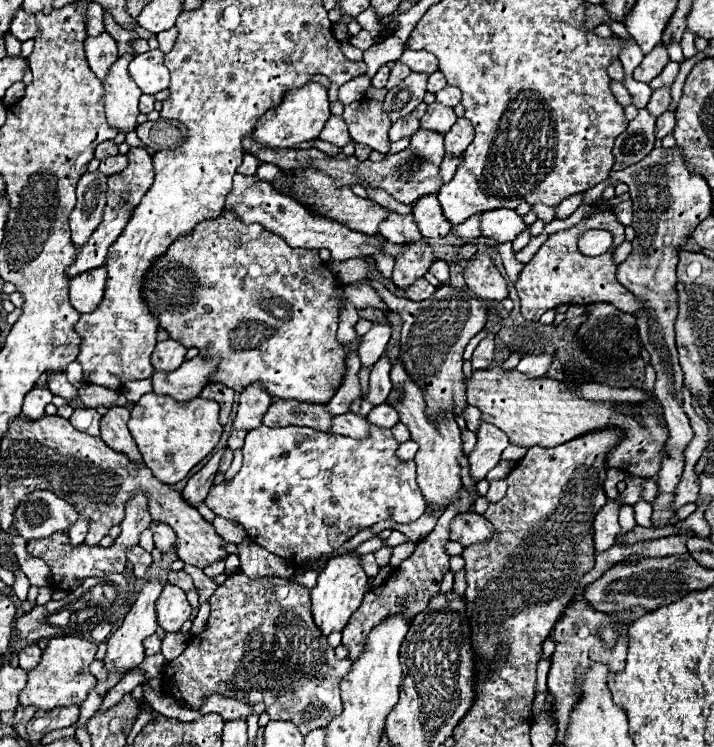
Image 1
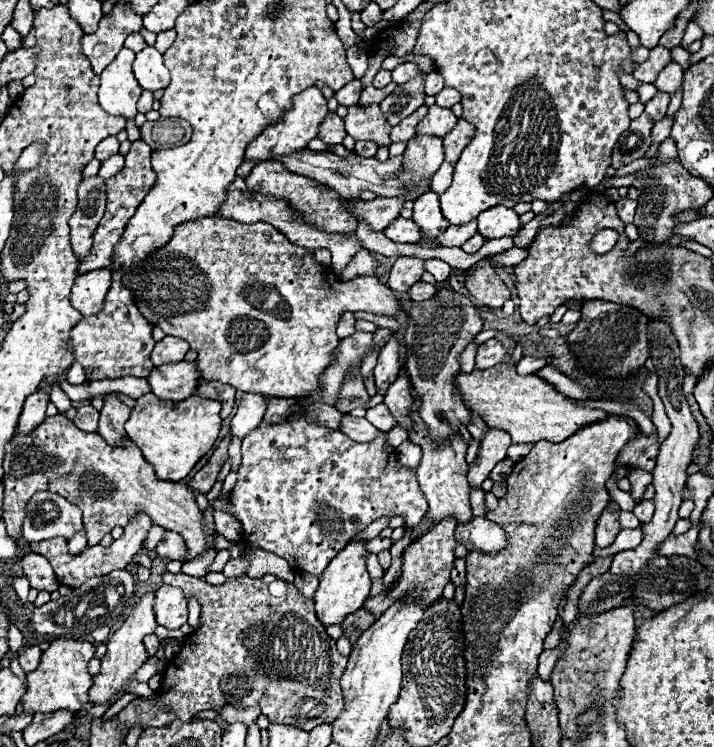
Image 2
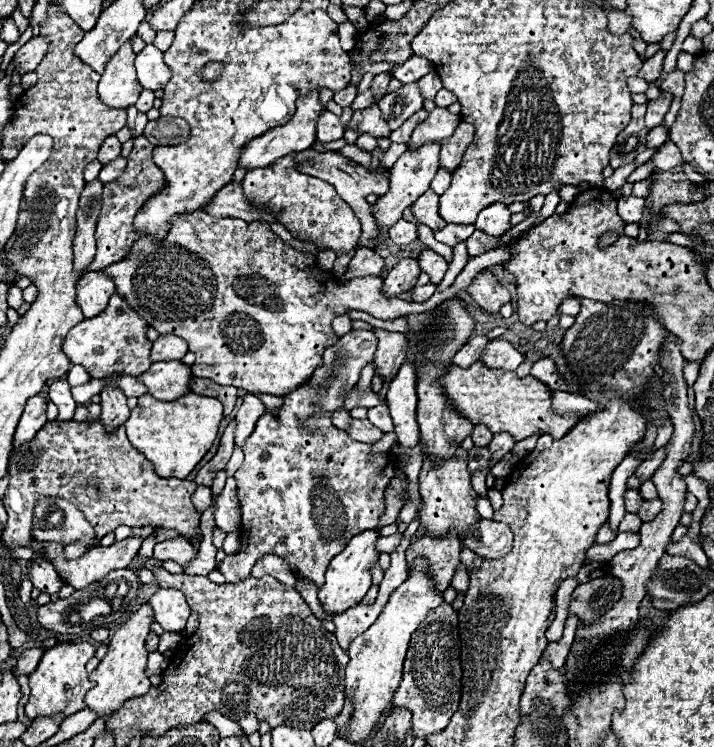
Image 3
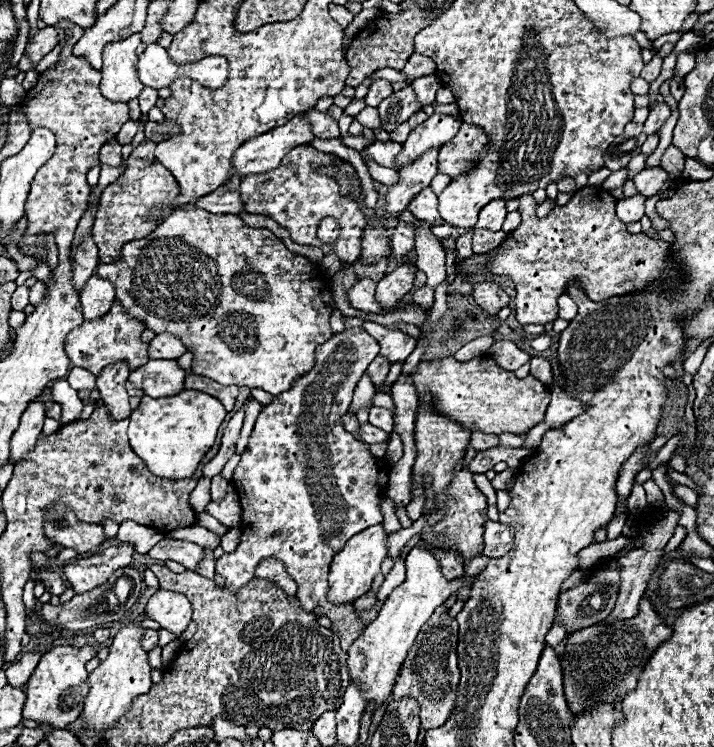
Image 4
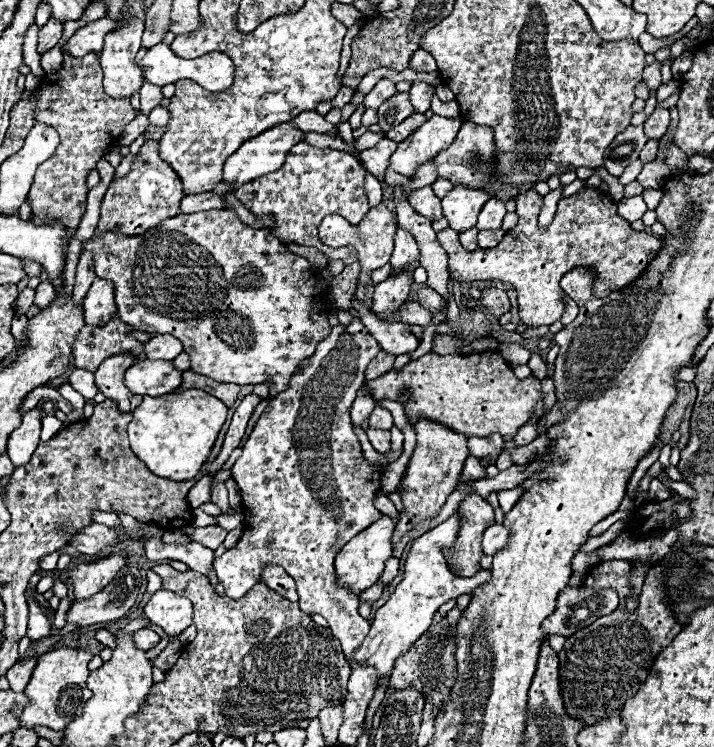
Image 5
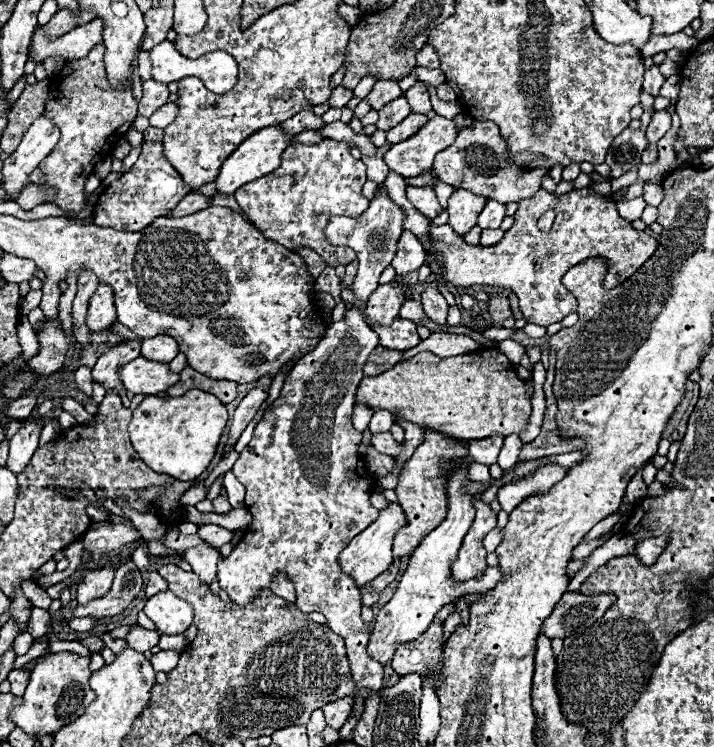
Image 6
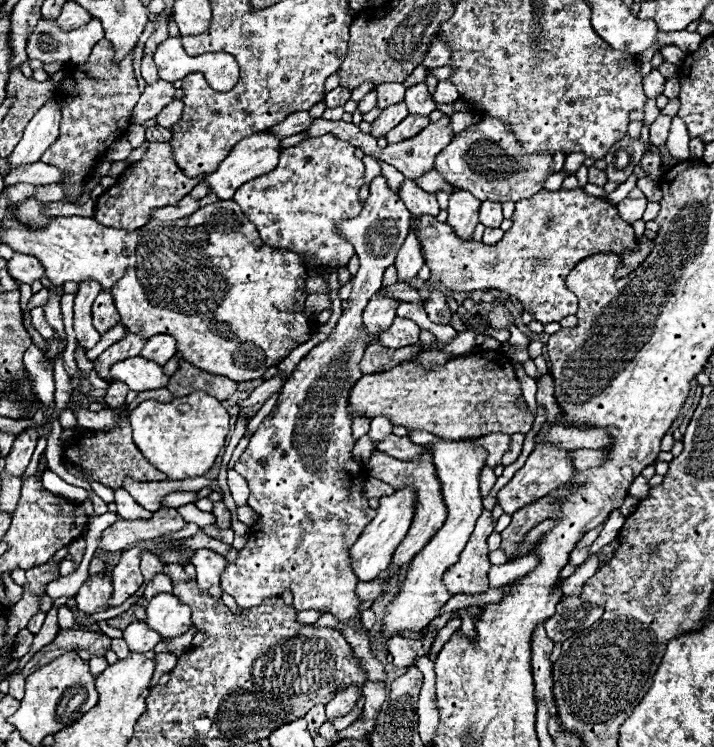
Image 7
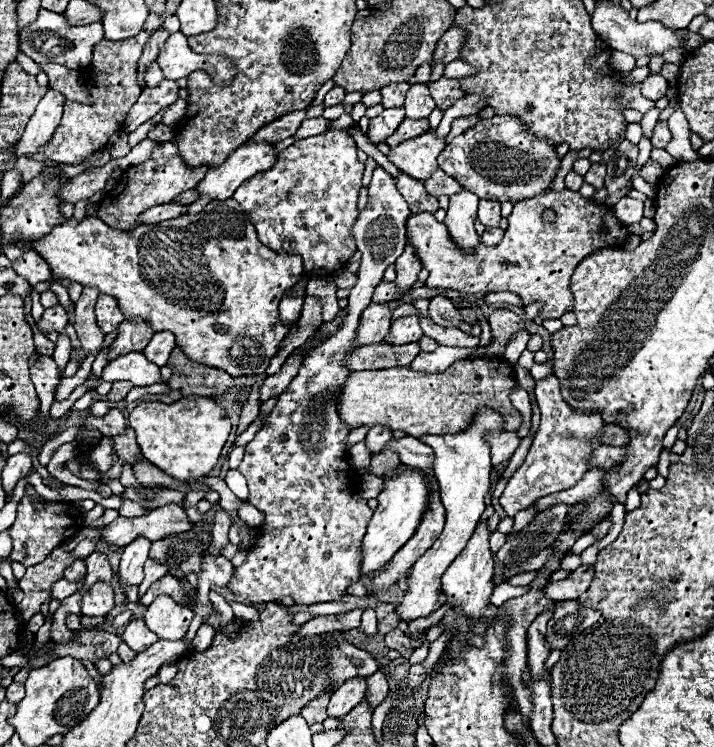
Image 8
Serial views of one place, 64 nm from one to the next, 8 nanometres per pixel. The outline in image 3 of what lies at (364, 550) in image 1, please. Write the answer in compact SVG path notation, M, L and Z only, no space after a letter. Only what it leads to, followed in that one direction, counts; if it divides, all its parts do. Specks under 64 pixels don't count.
M392 534L392 536L382 536L382 540L378 542L378 550L380 552L392 552L398 546L398 540L402 538L402 534Z

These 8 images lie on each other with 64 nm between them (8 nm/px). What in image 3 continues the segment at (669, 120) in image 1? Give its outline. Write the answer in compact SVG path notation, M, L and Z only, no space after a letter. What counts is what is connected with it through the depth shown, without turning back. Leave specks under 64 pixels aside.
M656 126L648 132L648 142L646 148L660 148L666 142L666 128L664 126Z

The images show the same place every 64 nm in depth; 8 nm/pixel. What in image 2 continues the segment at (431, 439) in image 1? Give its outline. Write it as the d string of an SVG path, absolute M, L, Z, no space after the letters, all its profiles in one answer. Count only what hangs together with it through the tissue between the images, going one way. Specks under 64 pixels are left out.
M412 392L414 396L414 406L412 406L412 420L414 420L414 434L412 434L412 442L418 444L422 448L422 460L420 466L416 470L418 476L418 484L420 490L424 492L426 500L428 500L428 512L426 512L426 520L436 526L440 524L444 518L454 518L460 524L466 524L474 518L472 508L470 508L470 484L466 480L468 474L468 462L466 462L466 444L462 442L460 436L452 436L448 442L444 442L440 448L436 448L434 442L430 442L428 438L428 430L424 426L424 422L418 416L418 408L420 408L420 398L416 392Z

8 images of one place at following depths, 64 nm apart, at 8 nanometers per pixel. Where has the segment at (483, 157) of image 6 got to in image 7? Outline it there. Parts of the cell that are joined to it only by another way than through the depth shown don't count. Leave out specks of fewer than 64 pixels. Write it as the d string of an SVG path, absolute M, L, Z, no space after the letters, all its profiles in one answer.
M482 118L452 138L452 142L436 156L436 170L456 188L472 192L478 200L518 202L538 194L546 178L554 172L550 154L524 154L522 144L500 118Z

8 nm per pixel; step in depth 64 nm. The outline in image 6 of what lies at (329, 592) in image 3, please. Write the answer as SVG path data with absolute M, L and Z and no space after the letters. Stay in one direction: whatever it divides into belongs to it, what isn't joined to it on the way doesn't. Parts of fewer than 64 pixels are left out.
M390 502L388 508L380 510L380 516L378 520L374 520L366 530L362 530L346 548L344 552L340 554L340 564L342 564L342 570L346 574L350 574L358 586L364 586L364 584L370 584L376 576L380 576L382 572L388 570L388 566L392 564L392 544L394 544L394 536L398 534L400 528L406 526L406 514L402 510L400 504L396 502Z

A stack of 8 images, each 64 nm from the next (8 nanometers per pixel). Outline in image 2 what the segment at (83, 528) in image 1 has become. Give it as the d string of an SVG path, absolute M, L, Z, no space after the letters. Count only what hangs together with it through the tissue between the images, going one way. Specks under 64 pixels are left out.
M76 534L74 538L68 540L68 550L70 554L80 554L82 550L88 548L88 542L86 542L86 536L84 534Z

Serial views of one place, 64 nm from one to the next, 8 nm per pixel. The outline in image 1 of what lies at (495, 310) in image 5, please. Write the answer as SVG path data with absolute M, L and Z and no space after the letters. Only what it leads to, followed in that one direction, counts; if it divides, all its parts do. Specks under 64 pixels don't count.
M476 252L472 264L464 270L464 278L468 288L482 300L488 302L504 302L508 298L508 288L504 278L494 266L494 260L488 252Z

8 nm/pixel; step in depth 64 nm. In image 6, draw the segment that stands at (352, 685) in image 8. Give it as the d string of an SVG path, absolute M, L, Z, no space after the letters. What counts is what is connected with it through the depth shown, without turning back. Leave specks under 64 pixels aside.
M344 696L344 698L336 700L336 702L326 704L322 710L324 710L324 716L326 716L328 726L340 730L340 726L344 726L344 722L348 718L352 706L354 706L354 696Z

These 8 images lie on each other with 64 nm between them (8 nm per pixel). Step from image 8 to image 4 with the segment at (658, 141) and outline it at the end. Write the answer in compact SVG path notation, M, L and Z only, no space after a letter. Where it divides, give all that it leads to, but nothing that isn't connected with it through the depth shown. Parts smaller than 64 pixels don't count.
M656 104L650 110L648 120L644 122L644 134L658 134L658 130L664 126L668 116L670 116L670 108L666 104Z

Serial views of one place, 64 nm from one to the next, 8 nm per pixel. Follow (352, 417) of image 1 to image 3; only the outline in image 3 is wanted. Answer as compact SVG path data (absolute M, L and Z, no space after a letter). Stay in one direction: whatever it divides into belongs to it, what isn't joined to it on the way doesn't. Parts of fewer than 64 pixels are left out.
M354 420L350 424L348 434L360 442L366 442L366 444L374 444L384 436L384 432L376 430L376 426L372 426L368 420Z

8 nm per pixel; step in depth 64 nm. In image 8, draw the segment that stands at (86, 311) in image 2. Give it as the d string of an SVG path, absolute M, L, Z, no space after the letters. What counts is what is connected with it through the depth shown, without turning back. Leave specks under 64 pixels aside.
M100 294L96 302L96 322L104 330L104 334L114 332L122 320L124 320L124 314L118 306L118 300L108 294Z

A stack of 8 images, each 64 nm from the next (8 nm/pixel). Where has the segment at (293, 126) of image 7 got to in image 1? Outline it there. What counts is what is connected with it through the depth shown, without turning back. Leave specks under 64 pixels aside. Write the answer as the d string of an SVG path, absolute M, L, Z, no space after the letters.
M332 114L332 116L328 118L328 122L326 122L326 126L324 126L324 130L320 132L318 138L324 140L324 142L330 142L330 144L334 144L334 146L344 148L344 144L350 140L350 134L348 134L346 122L344 122L340 116L334 116L334 114Z

